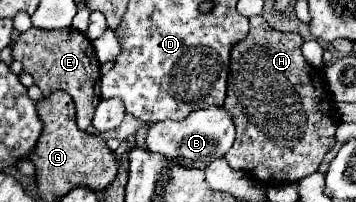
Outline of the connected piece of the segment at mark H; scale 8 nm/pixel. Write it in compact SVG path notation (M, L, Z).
M262 16L250 18L250 34L232 48L228 96L224 108L232 114L236 124L236 140L226 156L228 164L236 170L246 170L264 184L294 182L308 174L314 174L324 156L334 148L334 134L340 124L334 102L328 96L326 86L318 84L316 74L302 56L302 36L294 32L276 32Z

